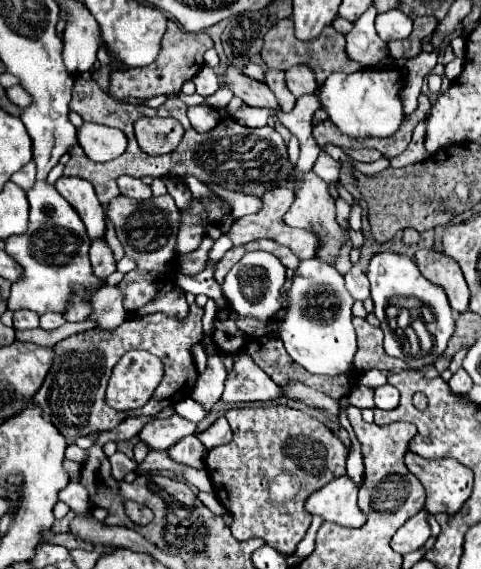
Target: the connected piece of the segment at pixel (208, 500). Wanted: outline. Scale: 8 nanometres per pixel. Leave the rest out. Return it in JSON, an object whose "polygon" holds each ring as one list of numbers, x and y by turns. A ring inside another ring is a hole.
{"polygon":[[197,493,197,497,199,497,199,501,201,501,205,507,209,507,209,511,213,511,213,513,217,513,217,515,221,515,221,517,227,513,225,507,221,507,219,499,217,499,213,493]]}

